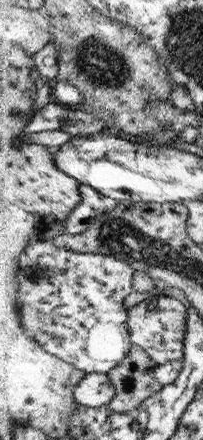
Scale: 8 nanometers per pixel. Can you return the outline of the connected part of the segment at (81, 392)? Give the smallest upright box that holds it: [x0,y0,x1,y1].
[75,374,116,407]

